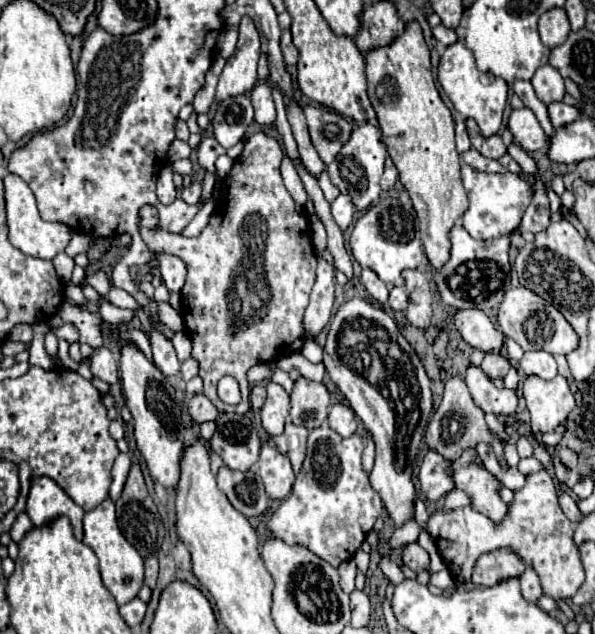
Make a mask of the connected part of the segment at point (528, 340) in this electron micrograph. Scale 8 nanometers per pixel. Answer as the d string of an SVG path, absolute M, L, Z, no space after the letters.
M515 287L515 289L505 293L505 299L499 307L497 319L499 319L499 329L503 331L503 335L515 339L525 351L543 349L551 355L557 355L557 353L567 355L579 343L577 333L565 321L565 317L553 305L549 305L545 299L541 299L539 295L535 295L527 287Z

